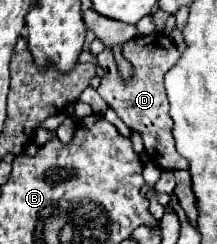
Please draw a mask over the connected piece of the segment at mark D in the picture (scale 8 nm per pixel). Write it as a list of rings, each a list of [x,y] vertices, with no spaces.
[[[152,33],[146,37],[136,37],[128,43],[124,43],[122,57],[132,63],[134,73],[130,81],[122,81],[120,71],[116,67],[114,55],[104,49],[96,59],[98,65],[104,69],[102,83],[98,87],[98,95],[108,103],[110,109],[116,111],[116,115],[136,133],[140,133],[146,153],[154,165],[158,165],[164,171],[176,171],[176,169],[188,169],[188,161],[178,155],[172,139],[172,119],[168,113],[168,99],[164,89],[164,75],[172,69],[172,65],[180,59],[180,53],[170,37],[164,33]]]

